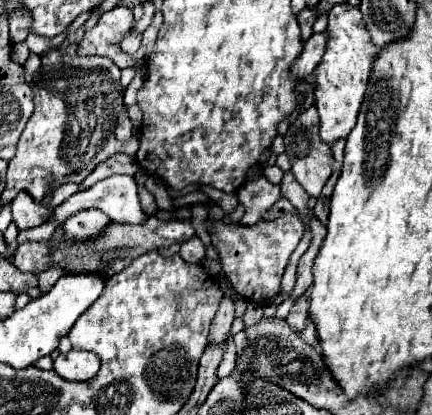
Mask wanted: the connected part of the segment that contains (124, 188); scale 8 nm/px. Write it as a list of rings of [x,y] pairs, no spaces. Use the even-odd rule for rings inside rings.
[[[111,175],[103,181],[97,181],[89,191],[71,195],[65,203],[61,203],[55,209],[51,219],[59,221],[59,223],[65,223],[67,217],[71,217],[73,213],[77,213],[81,209],[89,209],[89,207],[95,207],[95,209],[103,211],[113,223],[143,223],[147,219],[147,215],[141,211],[141,203],[139,203],[139,197],[137,197],[137,183],[129,175]]]

